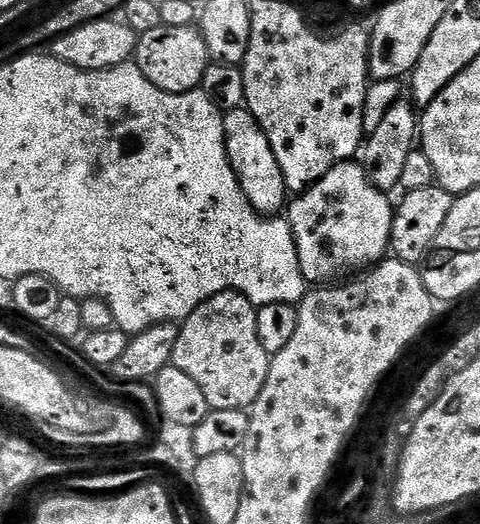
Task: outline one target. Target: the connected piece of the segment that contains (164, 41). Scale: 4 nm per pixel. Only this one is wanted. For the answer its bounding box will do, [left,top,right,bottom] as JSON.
[135,24,211,93]

